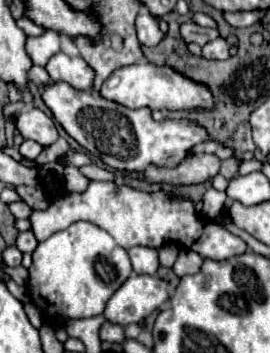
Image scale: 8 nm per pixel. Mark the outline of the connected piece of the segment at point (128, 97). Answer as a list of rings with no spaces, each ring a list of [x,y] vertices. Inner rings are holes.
[[[152,62],[130,64],[112,72],[112,76],[104,82],[100,94],[106,100],[118,102],[126,108],[150,108],[150,110],[214,110],[212,92],[204,82],[192,82],[192,78],[170,66],[156,66]]]

